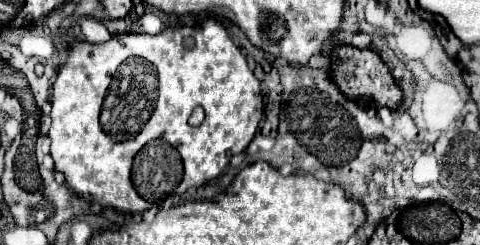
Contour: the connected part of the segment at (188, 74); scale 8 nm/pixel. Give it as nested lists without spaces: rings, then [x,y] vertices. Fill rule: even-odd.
[[[213,18],[203,20],[199,26],[167,28],[159,32],[159,34],[155,34],[155,36],[151,36],[151,34],[127,34],[127,40],[123,40],[123,42],[117,36],[113,36],[109,42],[103,42],[103,44],[87,44],[87,42],[69,44],[69,56],[67,56],[65,64],[59,68],[57,80],[53,84],[51,106],[53,106],[53,110],[51,110],[53,122],[51,122],[51,128],[49,128],[51,158],[55,162],[55,168],[65,176],[65,182],[73,190],[77,190],[77,194],[81,198],[85,198],[87,202],[97,202],[101,206],[109,206],[109,208],[115,208],[119,212],[129,212],[129,214],[149,210],[151,206],[163,202],[167,196],[175,194],[175,192],[178,195],[182,195],[187,191],[187,188],[199,188],[207,180],[219,176],[221,170],[229,164],[229,158],[233,154],[241,154],[249,146],[249,142],[253,140],[253,136],[255,136],[255,132],[259,128],[259,120],[263,116],[263,96],[261,96],[259,80],[249,70],[245,56],[233,44],[233,40],[227,36],[222,23],[213,20]],[[193,106],[203,106],[203,110],[205,110],[205,120],[197,128],[191,128],[187,124]],[[157,138],[163,138],[169,146],[163,144],[163,146],[157,146],[159,150],[155,150],[155,152],[143,152],[145,144],[151,142],[151,140],[157,140]]]

